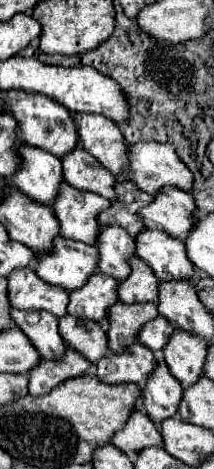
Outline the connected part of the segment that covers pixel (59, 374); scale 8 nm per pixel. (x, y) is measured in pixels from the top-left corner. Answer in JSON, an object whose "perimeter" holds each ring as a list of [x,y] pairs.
{"perimeter":[[[66,346],[66,352],[62,358],[58,360],[40,358],[40,362],[28,372],[28,392],[32,396],[44,396],[62,380],[82,376],[90,368],[92,364],[86,360],[84,354],[80,354],[72,346]]]}

